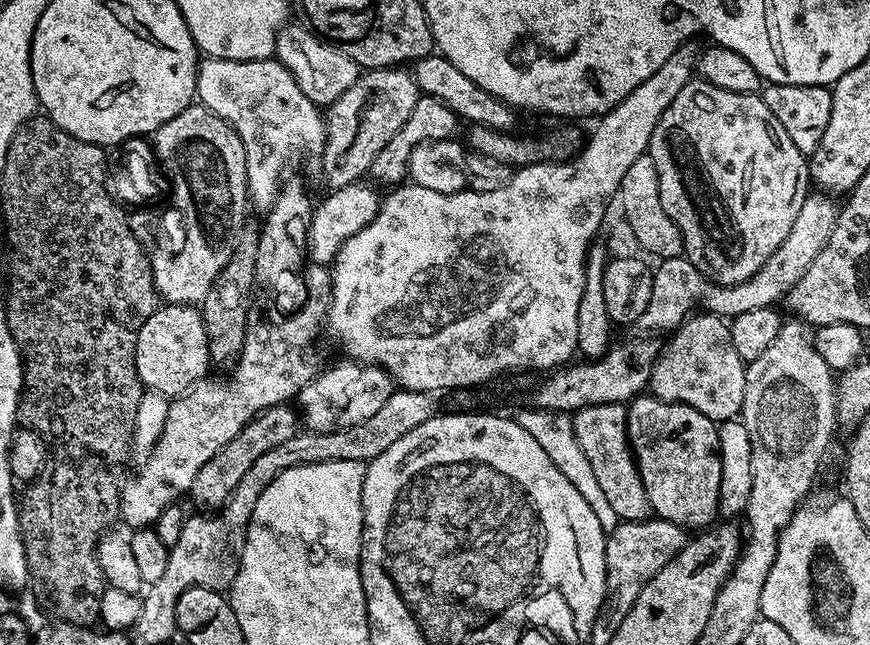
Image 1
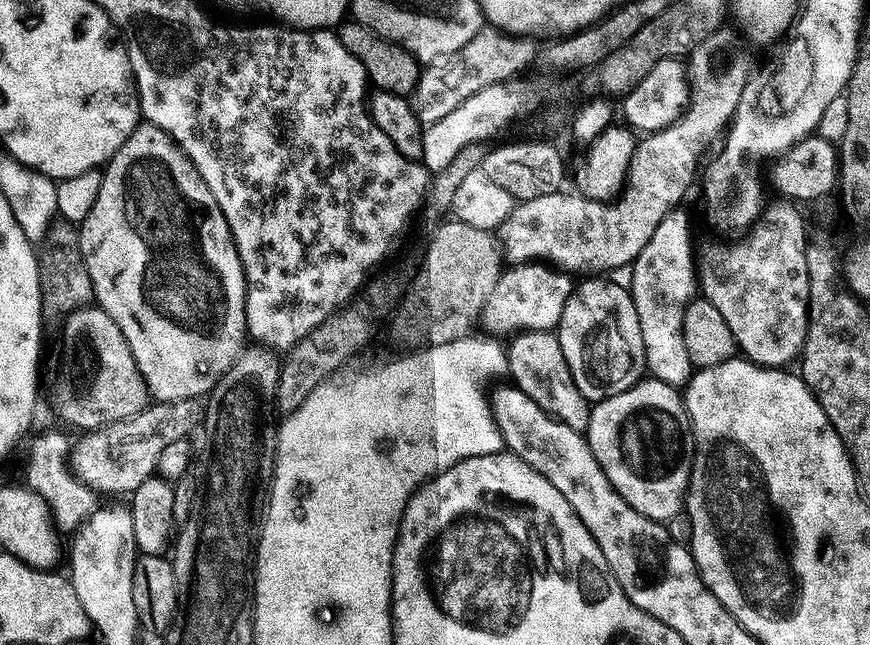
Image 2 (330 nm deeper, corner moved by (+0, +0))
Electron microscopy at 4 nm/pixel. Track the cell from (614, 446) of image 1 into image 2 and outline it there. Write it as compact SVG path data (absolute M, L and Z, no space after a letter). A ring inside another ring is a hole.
M555 331L521 332L511 337L507 345L508 376L511 383L522 391L542 410L553 416L561 424L570 426L574 431L587 433L590 414L590 401L574 386L574 378L570 374L570 366L562 354L559 335Z

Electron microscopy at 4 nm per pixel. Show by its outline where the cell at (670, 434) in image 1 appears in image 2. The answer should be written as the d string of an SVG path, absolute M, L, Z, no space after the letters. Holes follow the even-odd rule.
M641 378L630 390L595 401L591 410L586 439L614 490L618 490L624 501L646 518L661 522L674 519L685 507L694 467L694 433L688 412L684 409L683 395L666 382Z

